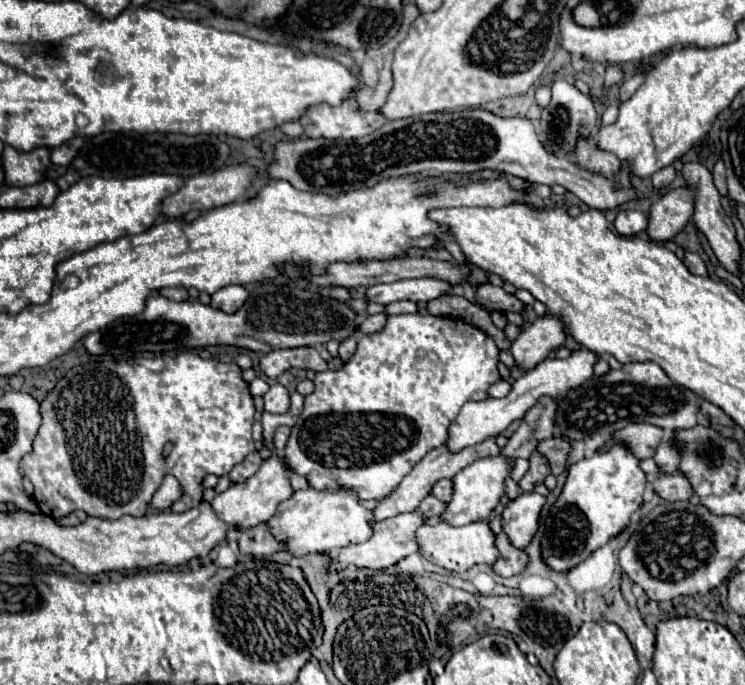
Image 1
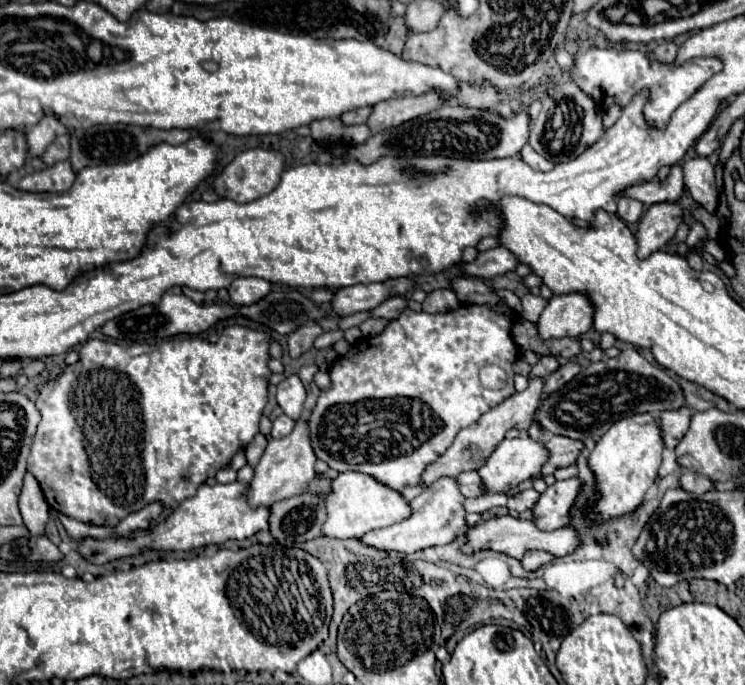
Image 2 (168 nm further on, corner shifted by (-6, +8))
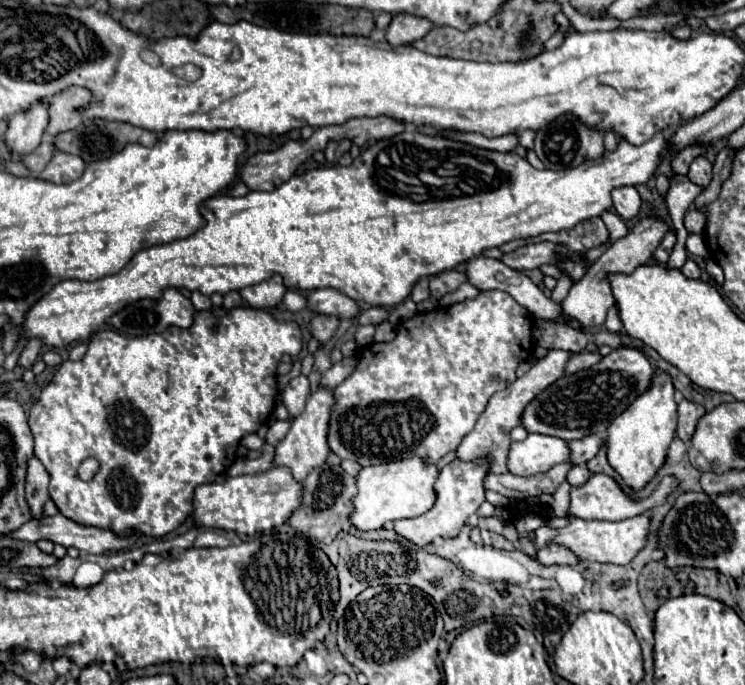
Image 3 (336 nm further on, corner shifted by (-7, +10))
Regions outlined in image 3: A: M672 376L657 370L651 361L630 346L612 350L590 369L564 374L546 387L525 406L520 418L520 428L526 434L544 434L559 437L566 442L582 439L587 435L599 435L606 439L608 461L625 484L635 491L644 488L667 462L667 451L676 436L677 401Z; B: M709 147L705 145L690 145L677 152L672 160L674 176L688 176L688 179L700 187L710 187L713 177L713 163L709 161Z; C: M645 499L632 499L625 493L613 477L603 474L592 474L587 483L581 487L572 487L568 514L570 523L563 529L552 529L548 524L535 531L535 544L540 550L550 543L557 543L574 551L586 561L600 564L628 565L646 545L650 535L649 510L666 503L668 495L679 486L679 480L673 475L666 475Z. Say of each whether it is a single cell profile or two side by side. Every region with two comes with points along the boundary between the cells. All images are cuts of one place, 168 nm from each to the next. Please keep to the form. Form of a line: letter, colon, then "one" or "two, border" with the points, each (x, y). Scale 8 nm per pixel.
A: two, border (656, 369), (652, 373), (648, 386), (607, 426), (606, 438)
B: two, border (705, 154), (700, 154), (688, 166), (687, 175)
C: two, border (647, 513), (617, 521), (571, 517)

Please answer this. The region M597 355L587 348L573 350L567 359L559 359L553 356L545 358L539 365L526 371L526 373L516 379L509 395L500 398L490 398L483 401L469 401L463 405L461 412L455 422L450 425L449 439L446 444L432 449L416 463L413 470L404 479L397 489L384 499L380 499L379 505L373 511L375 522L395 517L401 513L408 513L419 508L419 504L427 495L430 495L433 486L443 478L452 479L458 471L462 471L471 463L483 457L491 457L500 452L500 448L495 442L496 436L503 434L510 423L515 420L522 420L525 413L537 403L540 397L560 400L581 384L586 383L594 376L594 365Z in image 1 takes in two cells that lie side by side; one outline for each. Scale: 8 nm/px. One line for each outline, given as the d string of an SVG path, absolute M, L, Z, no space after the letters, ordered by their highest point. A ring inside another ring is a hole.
M587 348L573 350L567 359L559 359L553 356L545 358L539 365L516 379L509 395L502 397L502 399L490 398L465 403L455 422L450 425L449 439L447 439L446 445L449 446L449 450L456 452L471 445L478 445L491 436L503 434L510 423L515 420L522 420L525 413L537 403L540 397L548 396L558 401L568 391L580 387L581 384L592 379L596 361L597 355Z
M491 436L485 439L485 441L482 441L482 443L478 443L478 445L471 445L456 452L449 450L449 446L446 444L429 451L419 463L416 463L413 470L402 479L401 484L398 485L393 493L386 495L384 499L380 499L378 502L379 505L373 511L375 522L395 517L395 515L401 513L414 511L414 509L419 508L421 501L423 501L427 495L430 495L437 481L443 478L452 479L453 476L457 475L458 471L462 471L462 469L465 469L465 467L477 461L477 459L497 455L500 452L500 448L495 442L495 438L496 436Z

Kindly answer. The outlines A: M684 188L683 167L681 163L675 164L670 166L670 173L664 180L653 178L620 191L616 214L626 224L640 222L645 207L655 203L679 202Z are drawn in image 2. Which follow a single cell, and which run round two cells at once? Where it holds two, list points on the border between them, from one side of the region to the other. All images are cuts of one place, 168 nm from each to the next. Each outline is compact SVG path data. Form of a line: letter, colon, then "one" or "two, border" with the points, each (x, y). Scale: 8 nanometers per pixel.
A: two, border (618, 198), (629, 196), (638, 200), (644, 207)

